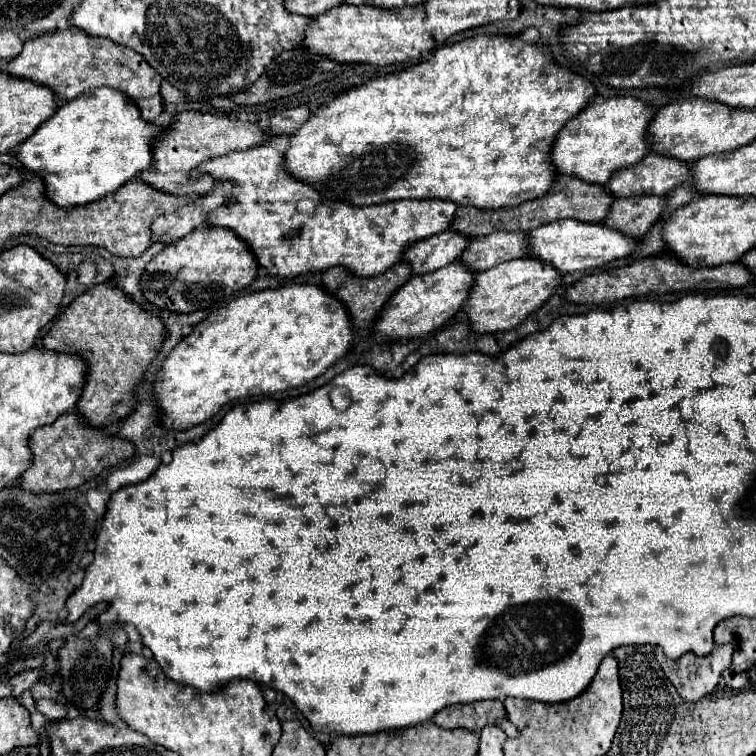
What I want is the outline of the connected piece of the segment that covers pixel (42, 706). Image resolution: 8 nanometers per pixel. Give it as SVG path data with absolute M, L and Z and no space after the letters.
M39 699L35 705L37 705L37 711L43 713L49 721L57 721L67 715L67 709L61 703L55 703L51 699Z

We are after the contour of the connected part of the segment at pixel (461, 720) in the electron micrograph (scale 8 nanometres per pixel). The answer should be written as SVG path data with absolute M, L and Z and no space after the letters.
M499 699L473 701L473 705L451 705L435 715L435 723L443 729L463 727L479 733L487 725L501 727L509 737L517 737L519 729L507 719L505 707Z

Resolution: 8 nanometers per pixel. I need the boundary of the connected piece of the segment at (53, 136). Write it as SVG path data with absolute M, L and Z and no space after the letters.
M93 89L91 93L83 93L83 97L75 97L75 101L65 101L59 111L35 131L35 137L29 137L17 149L17 157L23 167L43 177L47 197L53 203L73 207L99 201L101 197L115 193L115 189L137 177L143 169L151 167L153 145L167 129L151 121L143 121L143 117L139 117L139 109L129 103L131 101L127 101L119 89Z

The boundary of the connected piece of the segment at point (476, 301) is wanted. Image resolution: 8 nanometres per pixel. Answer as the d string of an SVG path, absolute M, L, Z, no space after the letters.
M529 257L515 259L481 271L475 277L475 285L471 289L471 299L465 305L469 313L471 325L477 333L495 333L513 329L523 323L531 313L543 307L553 289L557 289L563 281L563 273L555 273L555 269L547 269L547 265L539 265L539 261L531 261Z

